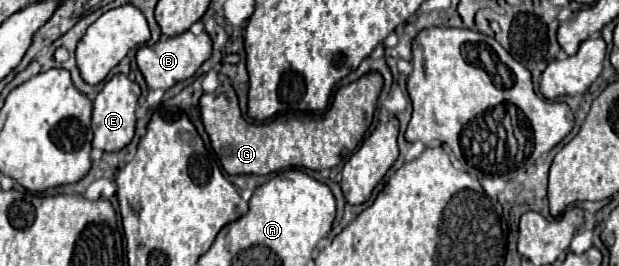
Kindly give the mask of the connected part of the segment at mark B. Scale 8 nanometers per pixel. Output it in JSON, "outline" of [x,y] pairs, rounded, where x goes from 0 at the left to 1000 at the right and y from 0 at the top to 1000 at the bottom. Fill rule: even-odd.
{"outline":[[[299,117],[286,139],[270,139],[254,154],[247,177],[225,177],[218,222],[221,222],[221,252],[231,282],[231,297],[237,305],[241,335],[263,335],[270,342],[273,327],[279,327],[289,305],[305,297],[341,207],[341,147],[334,124],[325,132],[312,132],[309,117]]]}

